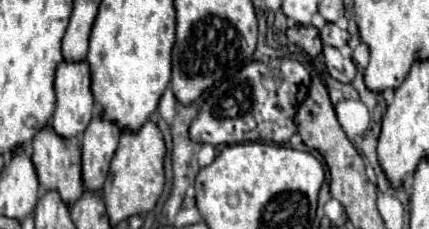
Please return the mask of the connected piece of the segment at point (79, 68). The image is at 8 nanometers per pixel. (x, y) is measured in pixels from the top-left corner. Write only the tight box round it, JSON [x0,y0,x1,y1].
[51,62,95,140]

